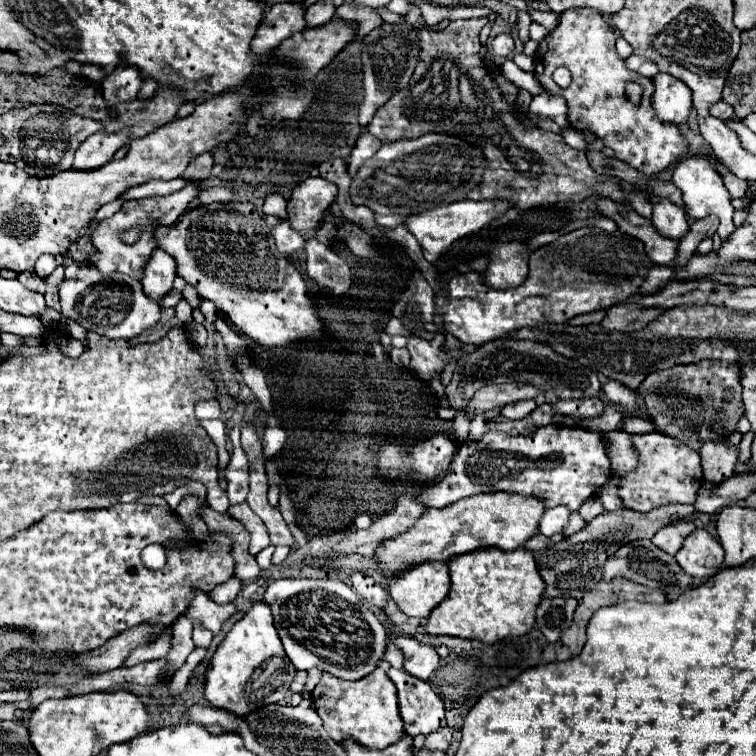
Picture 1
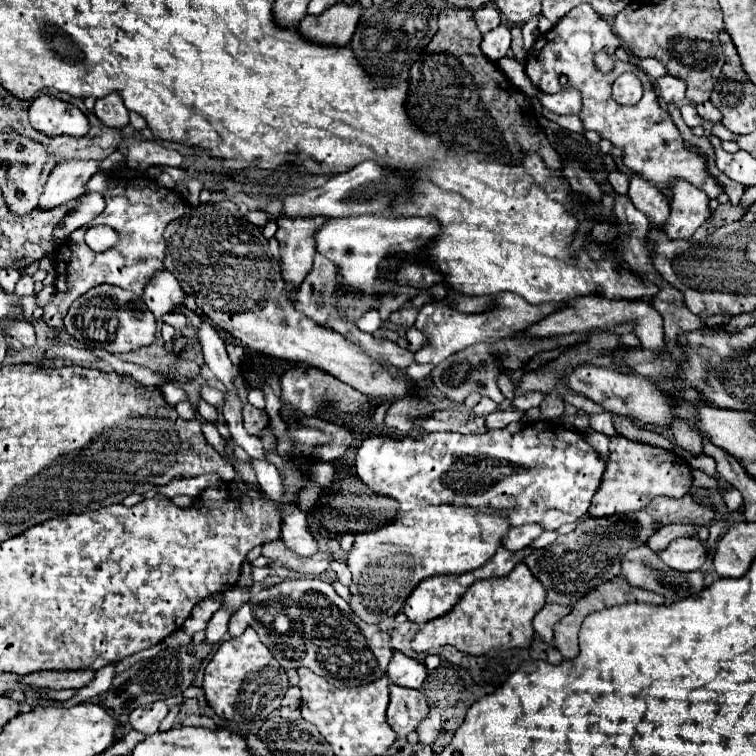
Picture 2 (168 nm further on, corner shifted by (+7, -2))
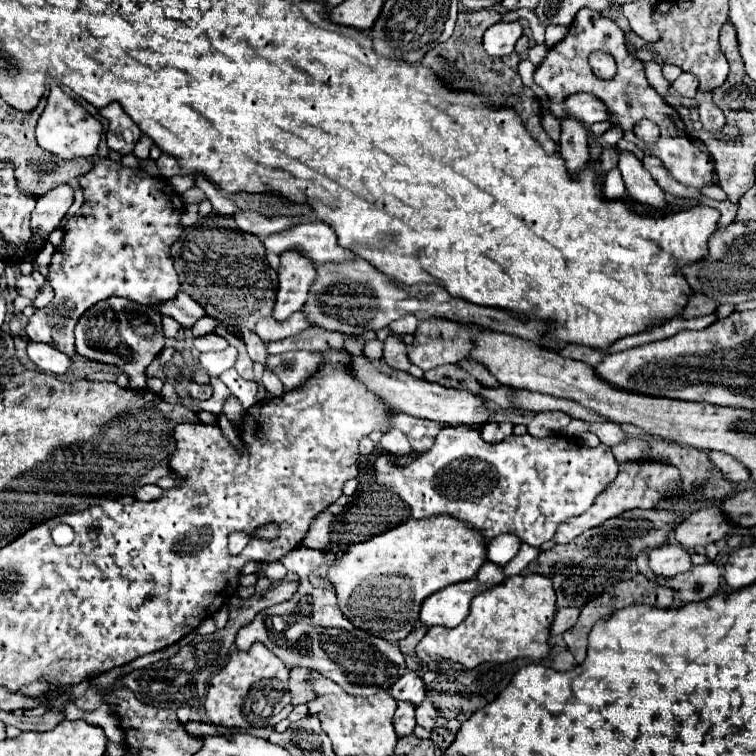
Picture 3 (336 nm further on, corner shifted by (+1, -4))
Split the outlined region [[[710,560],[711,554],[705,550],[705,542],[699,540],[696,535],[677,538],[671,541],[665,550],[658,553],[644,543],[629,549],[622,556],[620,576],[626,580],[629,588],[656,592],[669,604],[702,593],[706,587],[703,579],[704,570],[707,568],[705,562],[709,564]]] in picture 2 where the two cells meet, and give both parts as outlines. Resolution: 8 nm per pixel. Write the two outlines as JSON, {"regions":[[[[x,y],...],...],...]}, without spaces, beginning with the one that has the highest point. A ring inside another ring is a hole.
{"regions":[[[[696,535],[671,541],[658,555],[667,566],[682,573],[705,570],[705,562],[709,564],[711,560],[711,554],[705,550],[705,542],[699,540]]],[[[647,543],[629,549],[629,551],[622,556],[620,562],[620,576],[626,580],[629,588],[656,592],[664,598],[664,601],[667,604],[701,594],[702,590],[706,587],[703,573],[704,570],[686,573],[673,570],[673,568],[667,566],[667,564],[661,560],[658,553],[647,546]]]]}

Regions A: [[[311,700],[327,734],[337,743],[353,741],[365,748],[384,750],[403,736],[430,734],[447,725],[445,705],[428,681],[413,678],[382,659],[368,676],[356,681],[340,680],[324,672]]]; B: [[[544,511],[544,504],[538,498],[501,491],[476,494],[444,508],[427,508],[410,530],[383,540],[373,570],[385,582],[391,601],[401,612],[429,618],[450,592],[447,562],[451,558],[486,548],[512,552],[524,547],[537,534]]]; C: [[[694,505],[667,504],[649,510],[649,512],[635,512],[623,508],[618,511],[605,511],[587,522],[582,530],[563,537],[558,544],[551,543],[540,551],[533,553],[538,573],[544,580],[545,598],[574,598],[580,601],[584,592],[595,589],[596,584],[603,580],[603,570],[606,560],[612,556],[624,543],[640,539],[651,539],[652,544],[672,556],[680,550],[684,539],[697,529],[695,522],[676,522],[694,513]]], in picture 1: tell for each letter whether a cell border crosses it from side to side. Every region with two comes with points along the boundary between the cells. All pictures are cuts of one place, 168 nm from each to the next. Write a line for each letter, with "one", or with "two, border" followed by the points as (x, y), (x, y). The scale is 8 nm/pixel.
A: two, border (391, 667), (386, 673), (397, 692), (398, 713), (403, 723), (405, 734)
B: two, border (446, 563), (436, 560), (423, 561), (404, 570), (395, 577), (389, 578), (385, 582)
C: two, border (671, 524), (663, 525), (650, 538)

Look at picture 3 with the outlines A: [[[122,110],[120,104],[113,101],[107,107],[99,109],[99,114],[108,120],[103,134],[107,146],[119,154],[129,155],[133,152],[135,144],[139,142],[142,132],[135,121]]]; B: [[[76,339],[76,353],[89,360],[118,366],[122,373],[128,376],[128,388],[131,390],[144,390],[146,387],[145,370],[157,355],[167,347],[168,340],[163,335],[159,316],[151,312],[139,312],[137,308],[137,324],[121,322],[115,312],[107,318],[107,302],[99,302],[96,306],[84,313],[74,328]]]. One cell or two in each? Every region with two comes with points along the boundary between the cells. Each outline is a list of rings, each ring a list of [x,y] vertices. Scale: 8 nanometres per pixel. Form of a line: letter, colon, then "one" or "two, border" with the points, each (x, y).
A: one
B: one

